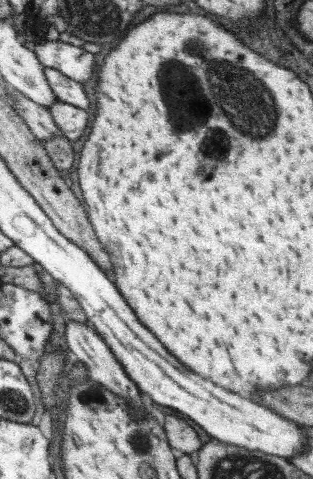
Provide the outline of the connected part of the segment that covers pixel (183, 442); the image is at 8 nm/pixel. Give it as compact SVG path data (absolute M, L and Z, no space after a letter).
M164 416L161 419L163 430L167 438L169 447L182 453L194 452L201 447L200 440L194 429L186 421L176 418L176 416Z

